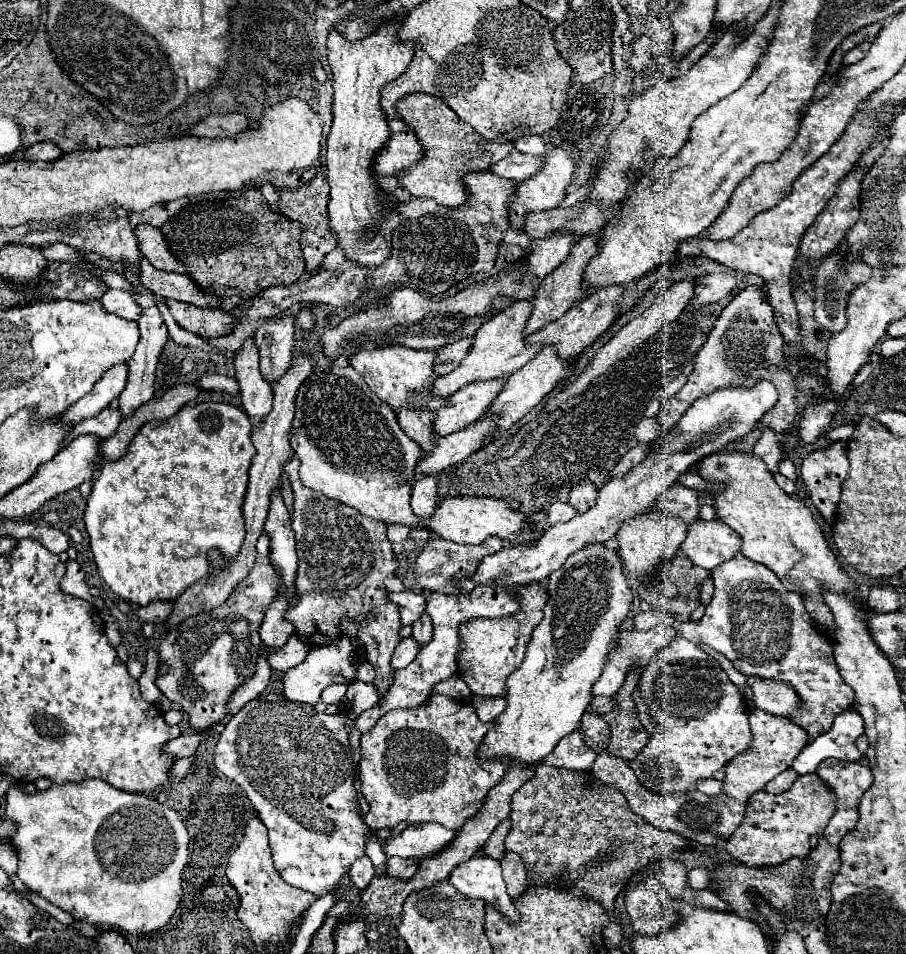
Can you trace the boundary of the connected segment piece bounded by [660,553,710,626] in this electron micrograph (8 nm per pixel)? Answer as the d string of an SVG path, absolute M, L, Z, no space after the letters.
M674 555L660 567L660 579L672 581L678 587L678 596L672 600L670 611L675 614L674 625L690 621L691 613L700 605L698 603L698 587L710 579L708 569L696 567L688 557Z

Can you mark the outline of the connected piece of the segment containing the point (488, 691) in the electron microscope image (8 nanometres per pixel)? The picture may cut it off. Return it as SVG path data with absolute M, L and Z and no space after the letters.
M532 581L528 585L520 585L514 591L520 609L508 617L496 619L470 619L460 623L460 651L456 655L458 671L456 675L466 681L470 691L480 697L504 697L506 679L512 671L516 671L522 661L526 647L530 643L530 635L534 627L542 619L542 607L548 601L548 591L542 587L540 581Z

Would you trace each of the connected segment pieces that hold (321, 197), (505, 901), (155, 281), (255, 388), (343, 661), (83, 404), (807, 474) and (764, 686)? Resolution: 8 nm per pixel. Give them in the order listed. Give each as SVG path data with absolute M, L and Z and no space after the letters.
M318 173L314 179L310 179L310 183L304 183L300 187L274 187L278 193L278 211L288 217L290 221L298 221L302 225L302 235L300 235L300 243L302 243L302 251L306 257L306 273L314 273L316 269L322 267L324 257L334 251L338 247L338 239L330 229L330 217L328 217L328 201L330 201L330 185L326 181L326 177L322 173Z
M486 857L468 859L468 863L460 863L460 867L452 871L450 881L464 895L482 897L484 901L488 901L488 905L492 905L504 915L512 913L512 923L520 921L520 913L516 911L510 895L506 893L500 863Z
M144 257L140 259L138 265L138 279L146 289L150 289L156 297L162 299L176 299L176 301L192 303L196 307L208 307L208 305L218 307L220 301L220 299L212 299L212 295L200 295L200 291L192 287L192 281L186 275L158 271Z
M248 337L248 341L240 347L240 351L234 357L236 381L240 385L242 405L252 425L258 425L260 419L264 419L264 415L272 407L272 387L260 375L258 357L260 355L254 337Z
M338 637L334 643L330 645L322 645L314 651L308 653L308 657L304 659L304 663L296 665L294 669L284 673L284 695L292 701L298 703L308 703L308 705L316 705L320 701L320 693L332 685L332 683L344 683L350 685L356 677L356 669L360 667L360 659L358 659L358 645L348 639L348 637Z
M126 363L112 365L104 373L104 377L100 377L100 381L96 381L92 391L88 395L84 395L80 401L76 401L62 415L62 421L80 423L82 419L98 415L102 409L106 409L110 405L110 401L120 397L120 391L124 391L124 387L126 387L126 379L128 379L128 365Z
M838 441L826 449L810 453L800 469L800 477L808 487L810 499L814 507L820 511L828 525L834 523L840 485L848 473L848 457L846 457L846 443Z
M748 679L754 699L752 705L784 717L784 711L796 711L796 693L782 683L764 683L764 679Z

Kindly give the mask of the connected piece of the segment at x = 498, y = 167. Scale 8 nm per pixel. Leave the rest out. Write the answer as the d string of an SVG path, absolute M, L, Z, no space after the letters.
M512 151L508 157L500 159L494 165L490 165L486 171L494 173L494 175L500 175L504 179L512 179L512 181L520 183L520 181L532 177L538 169L540 169L540 157Z

